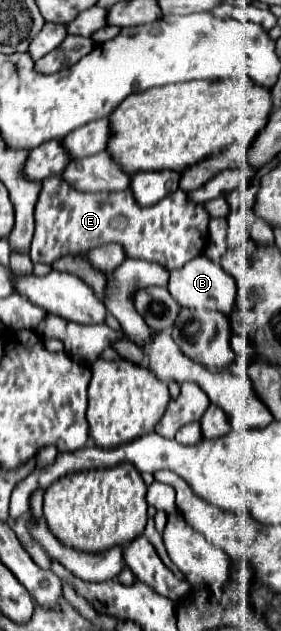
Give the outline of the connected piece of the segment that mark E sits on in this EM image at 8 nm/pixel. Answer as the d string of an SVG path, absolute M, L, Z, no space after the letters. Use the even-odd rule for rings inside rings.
M47 177L43 179L43 189L35 211L31 261L51 265L69 253L83 253L105 243L121 243L129 257L155 261L173 271L203 253L209 235L207 225L207 209L201 203L193 203L189 193L181 189L167 195L161 203L141 207L129 189L119 193L85 193L71 187L61 177Z

